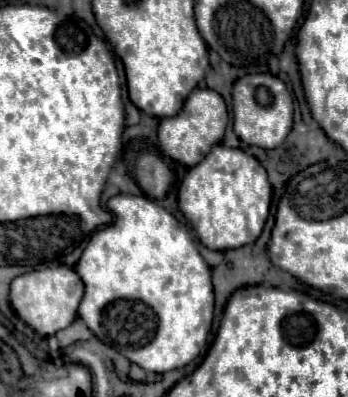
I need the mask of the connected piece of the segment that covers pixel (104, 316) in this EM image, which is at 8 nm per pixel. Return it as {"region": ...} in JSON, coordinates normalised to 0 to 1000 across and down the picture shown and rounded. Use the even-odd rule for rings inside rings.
{"region":[[[336,489],[313,499],[307,524],[325,534],[330,559],[284,574],[261,594],[216,675],[244,715],[227,796],[296,866],[376,902],[411,932],[468,942],[520,927],[560,907],[595,866],[612,806],[606,675],[578,650],[549,579],[514,579],[509,549],[445,504],[422,494]]]}

